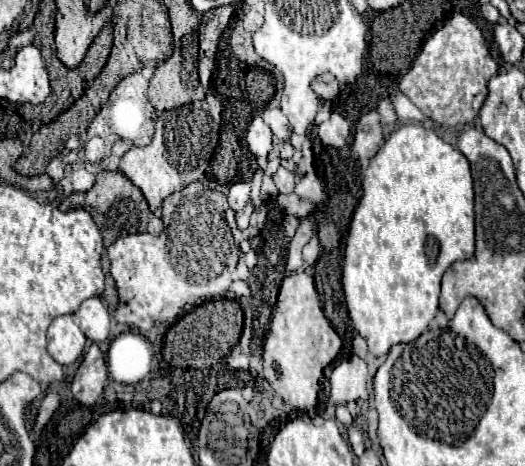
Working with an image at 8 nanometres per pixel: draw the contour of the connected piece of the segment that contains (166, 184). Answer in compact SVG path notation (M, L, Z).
M214 95L180 109L164 111L156 121L152 141L146 147L132 147L120 159L120 171L142 191L150 211L156 211L168 195L182 191L188 183L204 177L204 171L218 145L220 113L222 103Z

